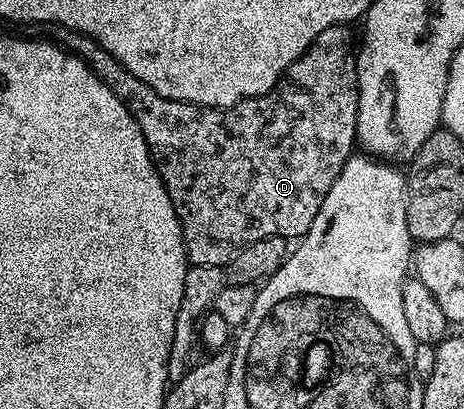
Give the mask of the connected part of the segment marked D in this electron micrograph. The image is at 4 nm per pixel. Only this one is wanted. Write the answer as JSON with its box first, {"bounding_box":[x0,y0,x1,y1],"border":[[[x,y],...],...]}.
{"bounding_box":[48,23,359,268],"border":[[[344,23],[331,25],[331,29],[323,29],[323,33],[319,33],[319,37],[315,37],[313,44],[283,72],[281,80],[266,95],[260,95],[254,99],[244,99],[230,107],[201,107],[198,103],[184,103],[183,101],[163,97],[159,93],[155,93],[155,89],[151,89],[151,85],[143,85],[143,81],[139,81],[139,77],[135,77],[135,73],[131,73],[123,65],[119,65],[119,61],[115,61],[115,57],[111,57],[111,53],[107,53],[91,37],[80,35],[78,31],[53,25],[48,28],[48,38],[64,51],[69,51],[72,55],[78,55],[93,70],[95,77],[99,77],[99,81],[106,83],[115,93],[115,97],[119,97],[119,101],[123,101],[123,105],[127,105],[131,117],[135,117],[135,121],[147,141],[149,156],[153,158],[153,167],[159,173],[159,177],[171,197],[175,213],[179,217],[179,225],[185,242],[186,259],[194,267],[207,265],[208,267],[224,268],[225,264],[238,251],[260,239],[278,235],[286,241],[300,240],[301,236],[307,233],[307,229],[311,229],[311,221],[315,221],[315,213],[319,213],[319,205],[323,205],[323,197],[327,197],[327,193],[331,193],[331,185],[335,185],[343,165],[349,160],[349,156],[354,154],[355,144],[357,143],[359,93],[357,92],[355,35],[352,35],[349,30],[350,28]]]}

